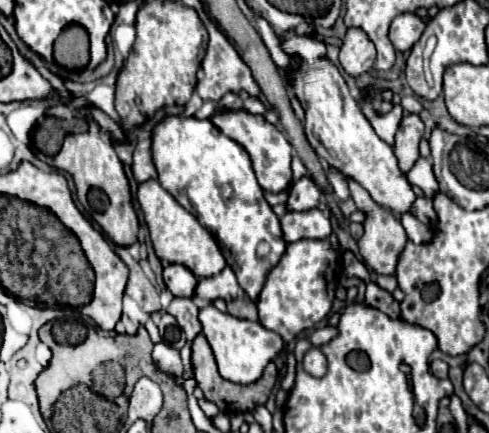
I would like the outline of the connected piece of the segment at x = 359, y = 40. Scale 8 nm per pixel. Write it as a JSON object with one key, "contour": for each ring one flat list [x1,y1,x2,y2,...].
{"contour":[[350,28,346,32,342,50,340,50,340,62,348,74,360,76,372,68,376,60,376,48,372,40,362,32,360,28]]}

